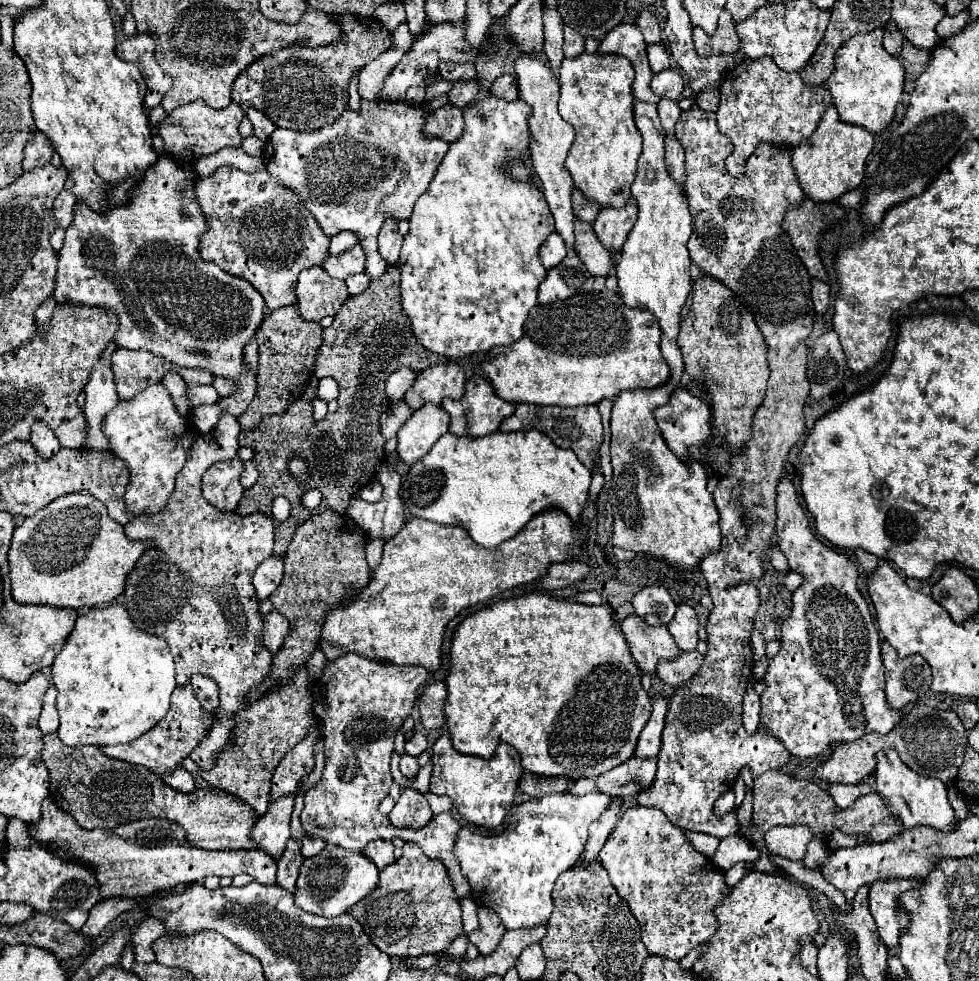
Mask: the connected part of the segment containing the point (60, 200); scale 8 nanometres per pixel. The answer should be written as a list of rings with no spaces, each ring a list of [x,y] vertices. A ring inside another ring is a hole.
[[[66,189],[60,191],[60,195],[54,201],[54,219],[56,219],[58,227],[64,227],[66,229],[70,225],[74,203],[76,203],[76,197],[72,193],[68,193]]]

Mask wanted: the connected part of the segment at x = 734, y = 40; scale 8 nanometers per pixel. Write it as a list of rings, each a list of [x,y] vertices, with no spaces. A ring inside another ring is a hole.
[[[726,9],[722,11],[717,30],[713,35],[707,35],[702,29],[694,29],[694,45],[698,55],[702,57],[735,53],[738,50],[739,41],[734,19]]]

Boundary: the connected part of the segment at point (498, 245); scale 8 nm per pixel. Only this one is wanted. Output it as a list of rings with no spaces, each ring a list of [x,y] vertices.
[[[488,95],[482,103],[472,105],[470,109],[464,111],[464,137],[460,141],[454,141],[444,157],[444,161],[440,163],[440,169],[436,173],[436,177],[432,179],[428,191],[416,201],[412,217],[410,217],[410,231],[408,235],[404,235],[404,243],[400,249],[400,259],[398,259],[398,267],[400,267],[400,305],[404,315],[410,319],[412,323],[412,333],[416,335],[418,343],[436,355],[448,357],[448,359],[460,359],[460,357],[468,357],[474,355],[478,351],[488,351],[496,345],[512,345],[514,341],[518,341],[522,337],[522,329],[524,329],[524,321],[530,313],[530,309],[536,305],[536,293],[538,293],[538,285],[544,281],[546,277],[546,269],[540,263],[538,257],[538,249],[544,243],[544,237],[548,237],[548,233],[554,231],[554,221],[552,221],[552,213],[548,209],[548,203],[544,201],[538,185],[534,183],[520,183],[510,179],[504,169],[508,169],[508,161],[516,159],[516,157],[528,157],[528,141],[530,141],[530,131],[528,131],[528,105],[524,105],[522,101],[504,101],[498,97]]]

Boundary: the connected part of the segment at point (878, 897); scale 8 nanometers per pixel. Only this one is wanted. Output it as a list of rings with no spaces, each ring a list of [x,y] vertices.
[[[892,879],[892,881],[878,881],[870,887],[870,913],[876,921],[880,941],[894,949],[898,947],[900,933],[908,929],[908,915],[902,909],[900,895],[910,889],[918,889],[922,879]]]

